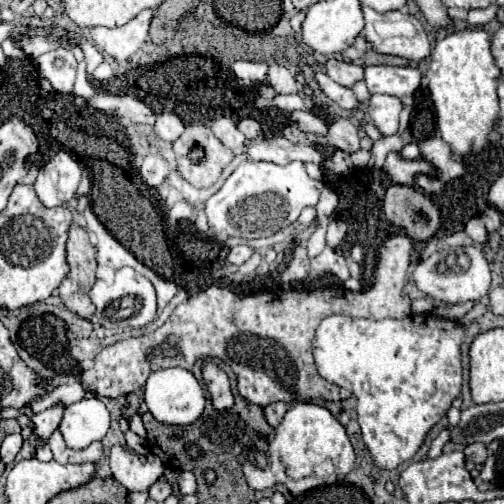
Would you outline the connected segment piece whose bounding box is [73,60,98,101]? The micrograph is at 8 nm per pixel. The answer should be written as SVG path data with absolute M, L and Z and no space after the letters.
M84 60L79 63L78 68L73 94L75 96L83 97L87 101L91 100L98 93L98 90L94 89L89 81Z

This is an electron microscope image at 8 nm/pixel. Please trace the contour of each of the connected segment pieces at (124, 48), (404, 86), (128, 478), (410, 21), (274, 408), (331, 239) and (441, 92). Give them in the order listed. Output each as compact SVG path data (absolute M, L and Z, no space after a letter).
M146 8L120 28L94 26L90 28L90 36L100 52L116 60L128 60L146 42L150 20L152 20L152 10Z
M366 66L364 82L370 94L392 94L398 98L412 96L420 86L420 70L396 68L396 66Z
M114 446L110 452L110 468L114 478L128 492L146 492L164 472L164 463L151 453L151 462L140 462L136 454Z
M362 6L362 14L364 14L364 20L366 20L362 36L376 52L400 56L400 58L414 60L414 62L420 62L420 60L430 56L430 42L428 42L426 30L416 16L402 12L402 10L392 10L392 12L380 14L380 12L372 10L370 6Z
M274 402L274 404L270 404L270 406L264 408L264 414L266 414L268 424L270 424L272 428L276 428L276 426L282 422L284 414L286 414L286 404L284 404L284 402Z
M334 220L330 226L328 226L328 234L326 234L326 242L328 242L328 246L330 248L336 248L336 246L340 246L340 242L344 240L344 236L346 236L346 222L342 222L342 220Z
M472 28L472 30L460 30L448 34L444 40L440 40L430 56L430 66L428 66L428 90L430 98L436 108L436 132L440 138L450 146L450 150L458 156L468 156L468 154L478 154L490 146L490 132L494 128L494 122L498 118L498 76L500 70L494 64L494 58L490 54L490 34L484 32L482 28Z

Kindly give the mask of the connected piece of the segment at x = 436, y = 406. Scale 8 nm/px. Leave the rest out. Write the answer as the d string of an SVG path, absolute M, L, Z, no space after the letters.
M418 314L408 318L386 318L386 320L364 320L352 316L328 316L316 328L314 336L314 358L320 376L336 386L350 390L356 400L358 422L362 428L362 438L370 450L376 466L396 468L398 464L410 460L428 430L448 412L452 400L460 396L462 390L462 364L460 364L460 344L464 328L452 320L442 320L434 314Z

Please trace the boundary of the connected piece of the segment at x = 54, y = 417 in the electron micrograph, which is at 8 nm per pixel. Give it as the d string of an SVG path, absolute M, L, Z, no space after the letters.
M54 404L52 408L48 408L44 412L32 414L32 422L36 424L36 436L48 440L48 436L60 426L64 410L66 410L64 404Z

